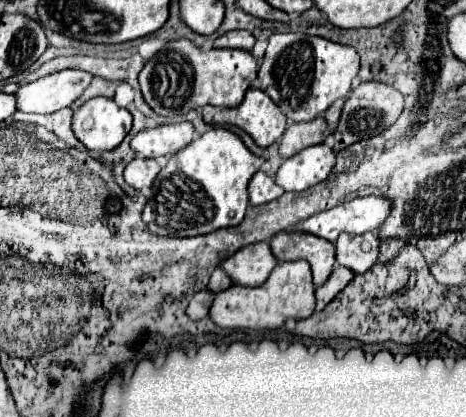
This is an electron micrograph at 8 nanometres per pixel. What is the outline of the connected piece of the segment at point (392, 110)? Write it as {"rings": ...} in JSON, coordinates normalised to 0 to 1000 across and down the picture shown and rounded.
{"rings":[[[811,194],[773,199],[738,247],[725,305],[717,314],[717,333],[721,333],[717,362],[742,357],[747,348],[755,348],[764,338],[794,333],[794,329],[820,319],[824,309],[833,309],[854,285],[863,261],[867,261],[867,233],[845,209],[837,209],[828,199],[811,199]]]}

